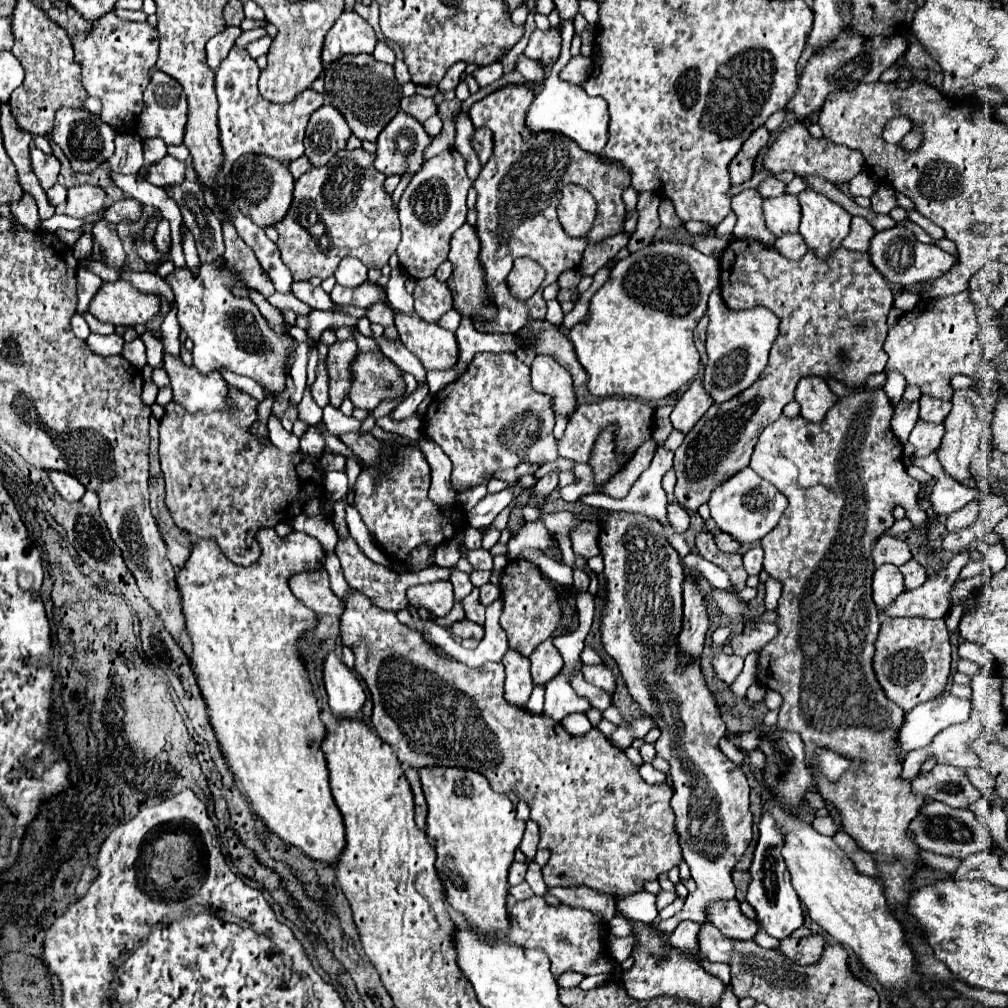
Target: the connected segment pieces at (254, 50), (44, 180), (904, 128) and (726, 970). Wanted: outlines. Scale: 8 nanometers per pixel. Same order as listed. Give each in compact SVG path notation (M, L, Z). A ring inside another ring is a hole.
M266 34L266 36L262 36L260 40L250 42L250 44L246 46L246 50L248 50L248 54L250 54L252 58L258 58L258 56L262 56L262 54L266 54L266 52L268 52L270 42L272 42L272 38Z
M36 146L30 148L30 160L32 160L32 170L38 176L38 182L44 190L50 190L56 184L58 172L60 172L60 162L56 156L48 156Z
M902 116L894 118L884 128L884 140L892 142L892 144L898 144L910 130L912 130L912 124L910 124L908 118L902 118Z
M707 958L700 959L700 964L702 964L702 967L712 973L715 976L718 976L724 984L729 984L731 980L730 976L730 966L728 964L724 963L712 963Z

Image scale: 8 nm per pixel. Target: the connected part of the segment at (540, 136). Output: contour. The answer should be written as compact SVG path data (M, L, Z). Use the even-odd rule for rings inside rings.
M534 82L508 84L478 100L470 108L474 126L486 126L494 132L494 152L480 176L474 180L474 188L478 192L478 238L482 242L480 262L486 270L488 292L498 304L496 320L474 320L476 330L482 332L514 334L530 316L544 318L546 302L542 298L542 290L556 282L564 270L576 270L580 266L586 244L622 232L622 220L626 214L622 192L630 186L630 176L624 164L604 162L598 154L584 152L574 140L568 140L568 136L556 136L556 132L538 132L536 136L528 136L524 116L528 114L528 104L532 104L532 96L536 94L534 90ZM568 184L580 184L584 190L592 192L598 204L592 228L580 238L568 236L558 222L556 208L560 202L560 192ZM522 256L532 258L546 270L542 286L528 300L516 300L506 282L510 270L514 268L514 260Z

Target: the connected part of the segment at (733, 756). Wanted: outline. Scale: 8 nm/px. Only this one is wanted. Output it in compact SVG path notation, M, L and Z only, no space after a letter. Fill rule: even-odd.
M722 738L719 742L719 747L722 750L722 752L730 758L735 764L738 766L741 766L745 756L742 754L742 752L730 742L727 738Z

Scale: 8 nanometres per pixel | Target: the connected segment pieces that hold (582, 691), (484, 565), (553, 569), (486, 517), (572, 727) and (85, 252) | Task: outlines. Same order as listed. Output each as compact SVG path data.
M580 672L572 678L572 688L576 690L576 694L588 698L590 704L594 708L598 708L600 712L604 712L608 706L612 706L612 696L608 696L608 692L604 692L602 688L596 688L596 686L588 684Z
M460 546L460 554L468 558L468 562L474 566L474 570L492 570L492 556L488 550L468 550L466 546Z
M522 550L518 558L530 560L530 562L536 564L549 578L563 586L570 587L573 584L573 570L562 562L560 563L551 558L549 559L540 550Z
M506 488L498 494L488 494L484 500L480 500L468 514L468 524L474 528L484 528L494 522L494 518L512 502L514 488Z
M574 712L574 714L564 716L562 724L564 724L564 726L568 728L568 732L572 732L572 734L586 734L586 732L592 730L590 720L588 720L584 714L580 714L580 712Z
M86 232L86 234L82 234L82 238L72 246L72 254L76 256L76 260L80 260L80 258L88 258L88 256L92 256L92 246L94 246L92 234Z

